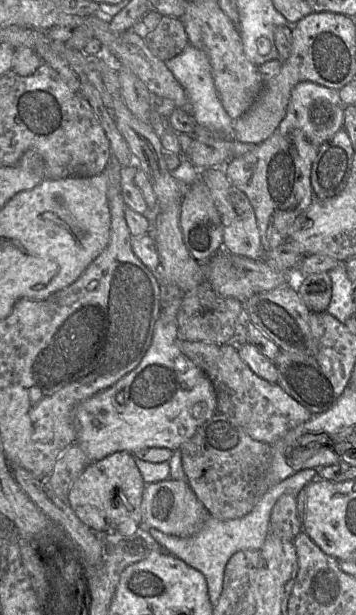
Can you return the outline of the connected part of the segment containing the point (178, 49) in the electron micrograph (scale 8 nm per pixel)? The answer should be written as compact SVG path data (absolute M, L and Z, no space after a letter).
M164 16L157 27L143 38L151 53L164 63L179 55L188 45L180 19Z

